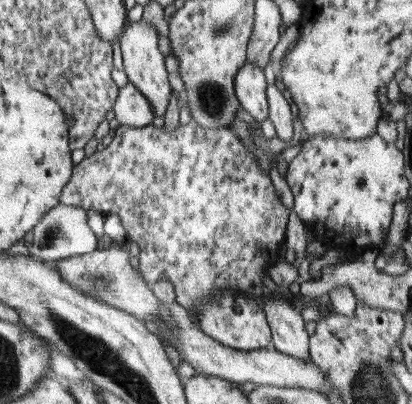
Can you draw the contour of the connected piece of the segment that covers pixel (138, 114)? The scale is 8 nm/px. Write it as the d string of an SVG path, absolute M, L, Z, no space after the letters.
M130 81L119 88L114 103L114 116L120 125L145 127L152 124L154 114L150 102L134 87Z

